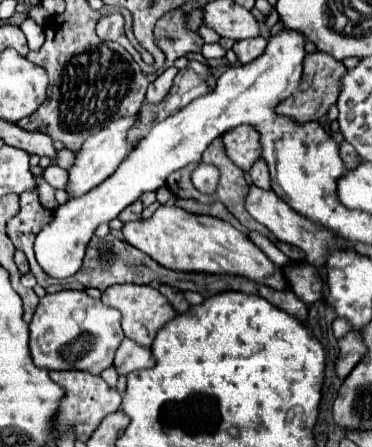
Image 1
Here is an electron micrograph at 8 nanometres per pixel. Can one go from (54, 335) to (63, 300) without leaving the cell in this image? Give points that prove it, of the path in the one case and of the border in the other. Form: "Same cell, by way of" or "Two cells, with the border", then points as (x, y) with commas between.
Same cell, by way of (61, 319)

